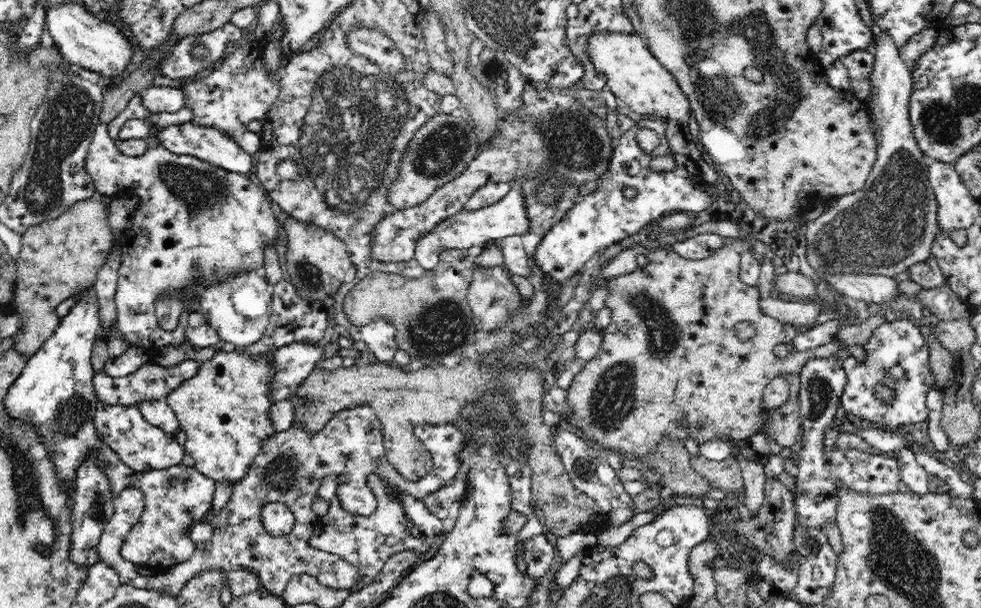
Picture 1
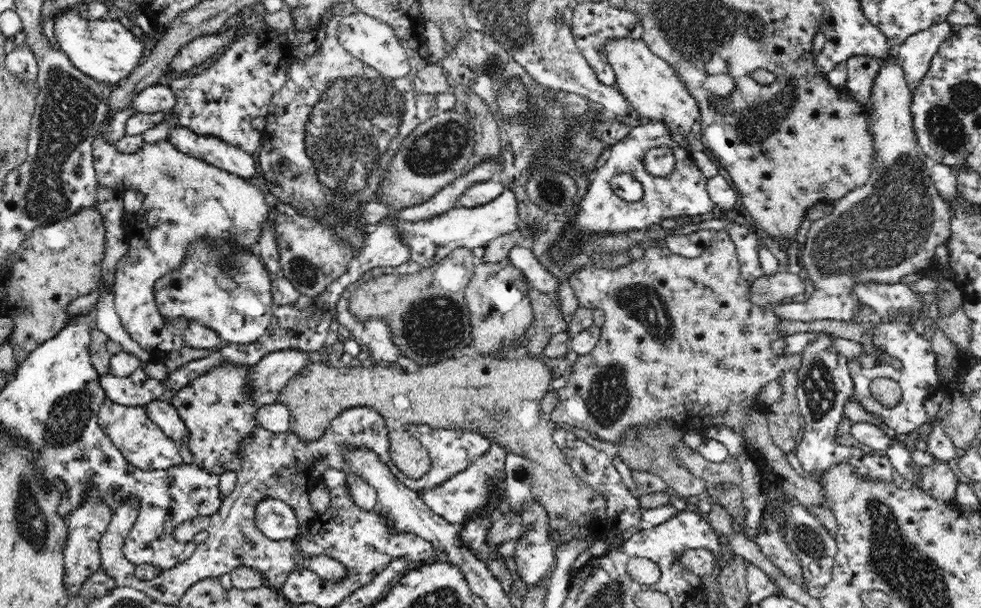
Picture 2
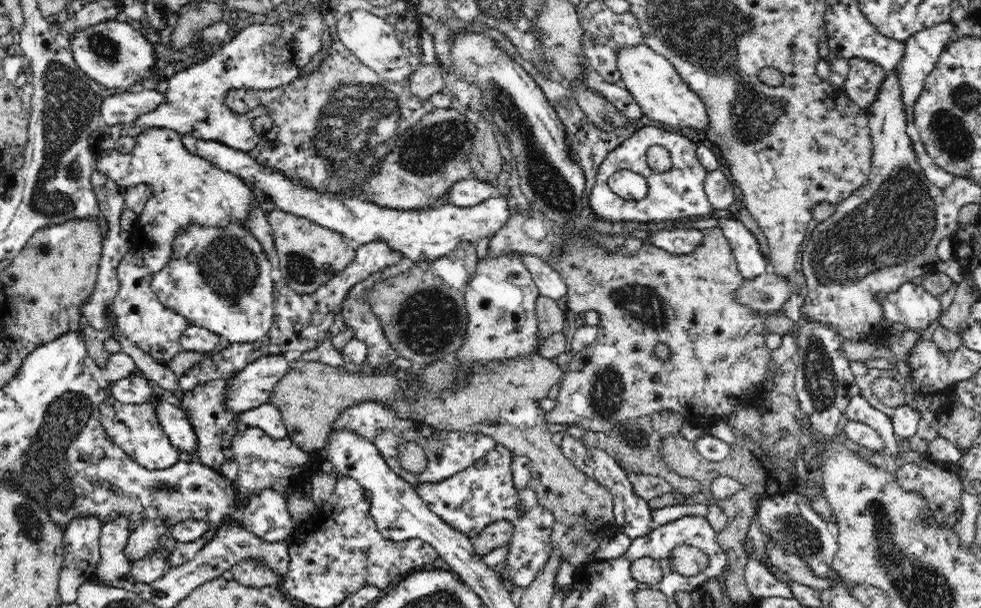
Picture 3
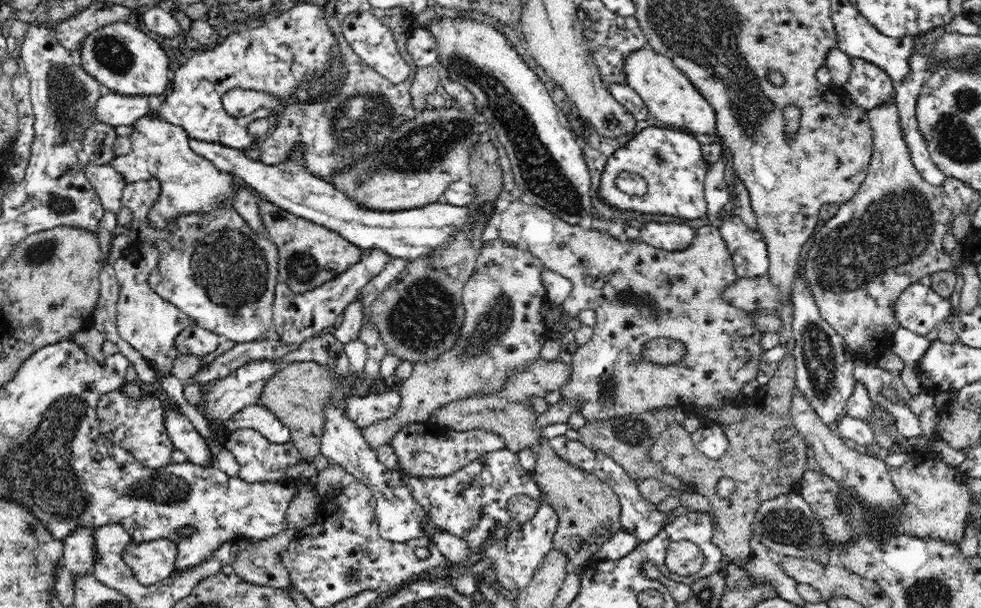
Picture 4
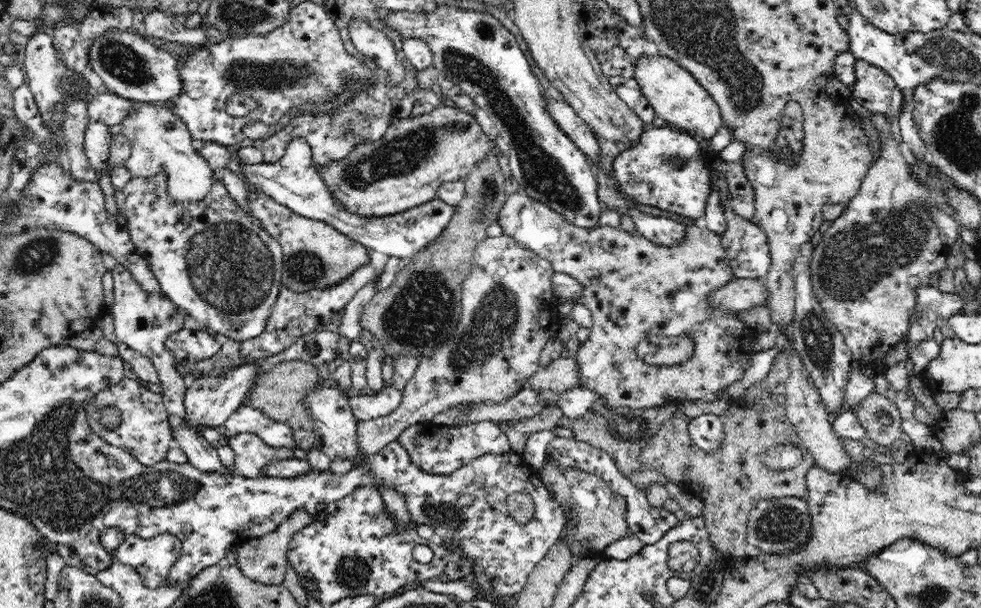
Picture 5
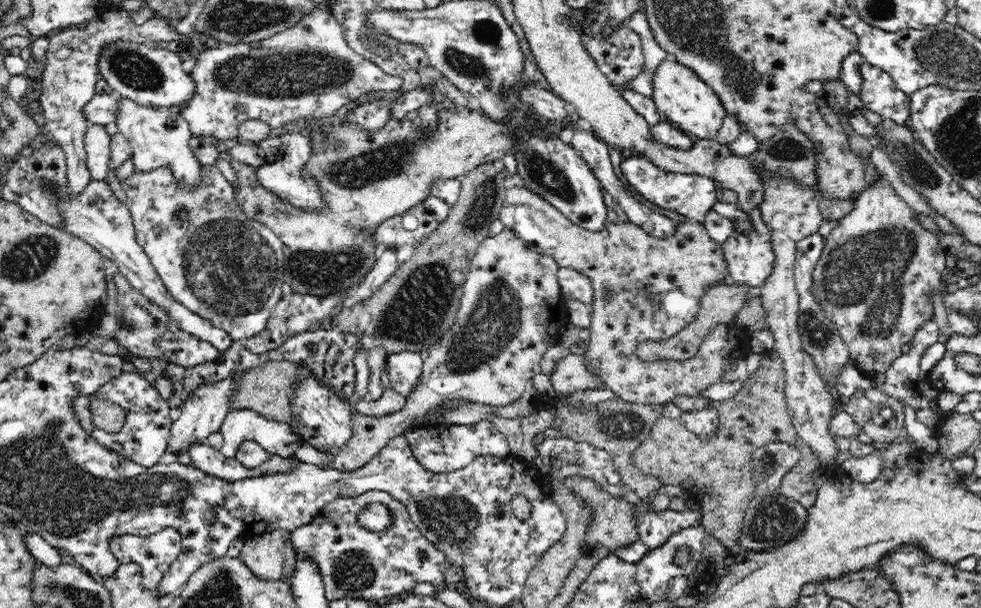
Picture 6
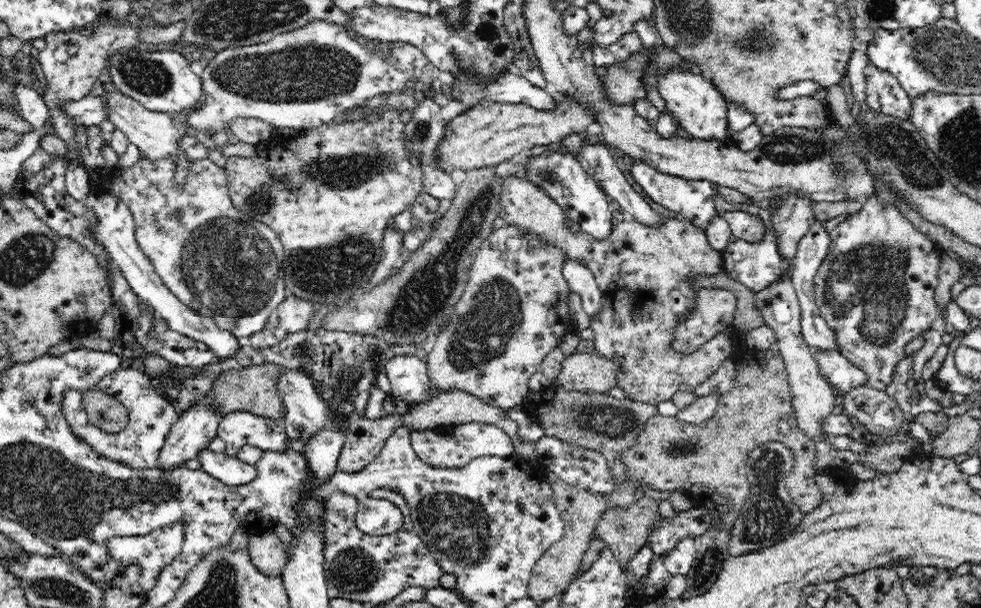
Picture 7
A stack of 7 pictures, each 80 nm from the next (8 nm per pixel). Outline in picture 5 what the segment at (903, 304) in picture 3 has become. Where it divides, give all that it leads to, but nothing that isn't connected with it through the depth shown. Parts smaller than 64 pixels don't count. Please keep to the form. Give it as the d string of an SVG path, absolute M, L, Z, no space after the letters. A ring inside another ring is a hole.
M935 287L919 288L916 292L916 320L912 320L908 340L911 348L920 341L932 339L938 326L938 319L950 319L962 313L962 298L956 293L942 293Z

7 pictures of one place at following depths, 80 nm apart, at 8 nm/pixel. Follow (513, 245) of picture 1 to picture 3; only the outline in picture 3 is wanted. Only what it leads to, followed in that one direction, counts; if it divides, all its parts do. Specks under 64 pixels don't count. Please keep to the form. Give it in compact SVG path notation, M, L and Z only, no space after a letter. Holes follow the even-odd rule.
M524 253L520 256L523 258L524 265L528 266L528 270L531 270L532 279L536 282L536 287L538 287L541 296L558 302L567 295L566 282L562 280L560 274L552 266L545 264L536 256Z

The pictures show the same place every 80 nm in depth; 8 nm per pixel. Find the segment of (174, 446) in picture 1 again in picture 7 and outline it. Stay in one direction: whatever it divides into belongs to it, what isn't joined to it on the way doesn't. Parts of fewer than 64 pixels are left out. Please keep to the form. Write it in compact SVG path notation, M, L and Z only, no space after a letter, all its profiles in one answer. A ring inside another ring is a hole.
M128 367L118 368L116 372L110 372L100 380L98 389L120 401L129 414L129 423L122 432L117 433L107 433L93 425L82 405L83 397L78 391L69 389L62 401L62 411L68 426L72 427L72 434L82 439L84 443L88 443L96 454L117 463L124 463L136 469L143 465L154 464L157 452L164 446L167 434L179 416L174 410L174 403L157 394L152 387L151 379L144 372Z

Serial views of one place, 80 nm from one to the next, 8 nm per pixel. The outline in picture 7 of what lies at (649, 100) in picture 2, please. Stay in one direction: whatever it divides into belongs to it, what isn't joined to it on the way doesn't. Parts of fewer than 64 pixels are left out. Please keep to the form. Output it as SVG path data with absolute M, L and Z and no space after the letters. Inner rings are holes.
M672 70L663 77L657 91L664 99L665 110L671 112L675 122L690 134L692 139L729 142L727 134L728 103L722 92L702 75Z

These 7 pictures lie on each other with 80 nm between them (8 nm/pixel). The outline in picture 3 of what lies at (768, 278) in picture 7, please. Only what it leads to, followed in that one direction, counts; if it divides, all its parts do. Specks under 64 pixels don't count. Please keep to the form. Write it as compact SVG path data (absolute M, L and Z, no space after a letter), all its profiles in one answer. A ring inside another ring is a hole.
M719 219L720 228L724 233L741 276L746 280L756 279L769 271L770 265L760 252L760 246L756 236L739 219Z

